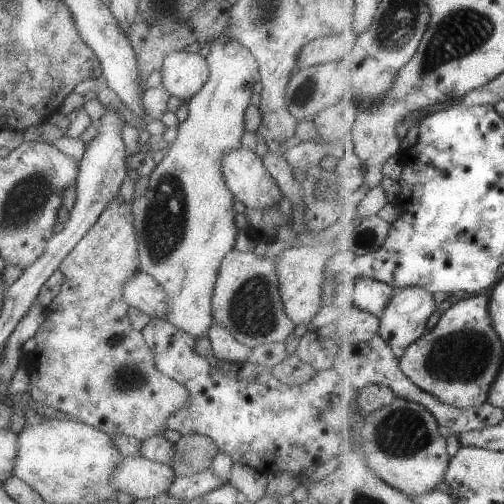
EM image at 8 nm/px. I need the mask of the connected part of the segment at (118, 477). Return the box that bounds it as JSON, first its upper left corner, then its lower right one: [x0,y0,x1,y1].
[111,456,174,500]

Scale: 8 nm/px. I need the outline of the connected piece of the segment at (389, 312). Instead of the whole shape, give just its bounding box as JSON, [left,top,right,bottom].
[380,286,437,353]

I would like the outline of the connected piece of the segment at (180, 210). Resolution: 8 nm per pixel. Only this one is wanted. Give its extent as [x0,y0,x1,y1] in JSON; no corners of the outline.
[129,35,260,338]

